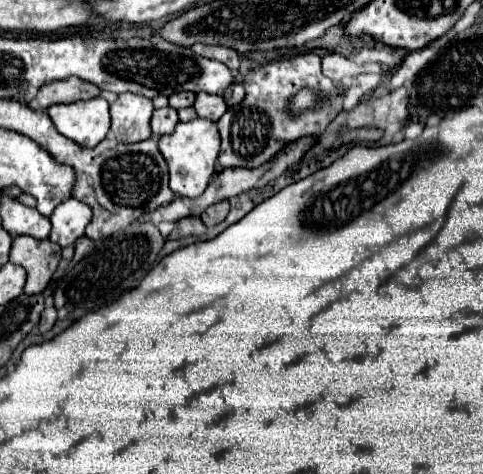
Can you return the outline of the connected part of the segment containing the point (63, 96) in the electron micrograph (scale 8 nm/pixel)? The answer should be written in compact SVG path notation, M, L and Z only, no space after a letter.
M69 77L65 81L53 81L49 85L43 85L27 105L37 111L57 103L75 103L79 99L93 99L97 95L99 95L99 89L95 85Z

